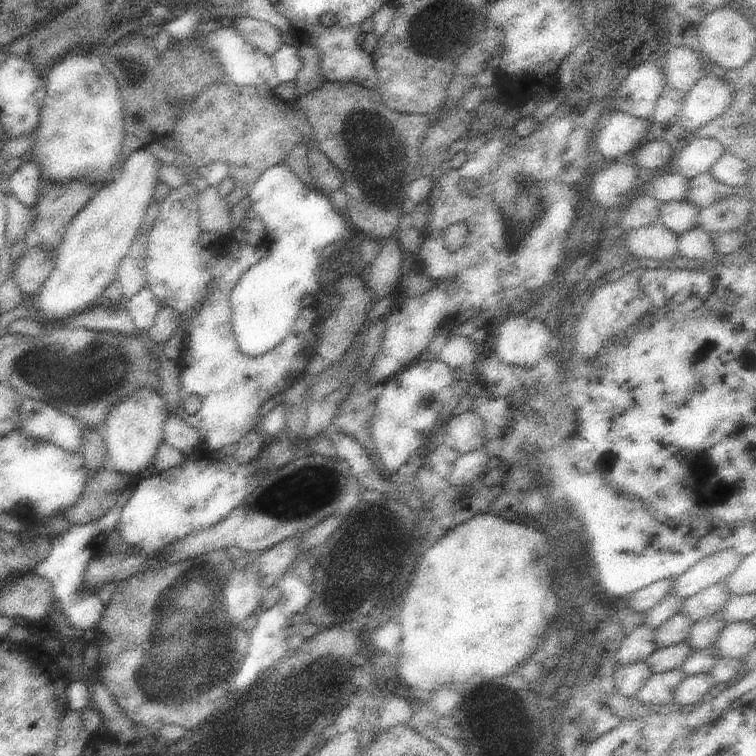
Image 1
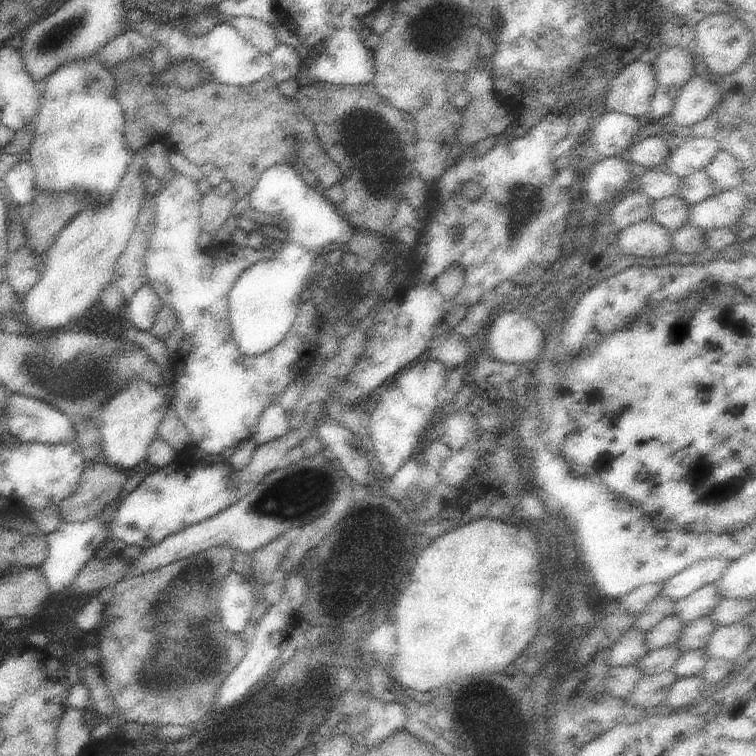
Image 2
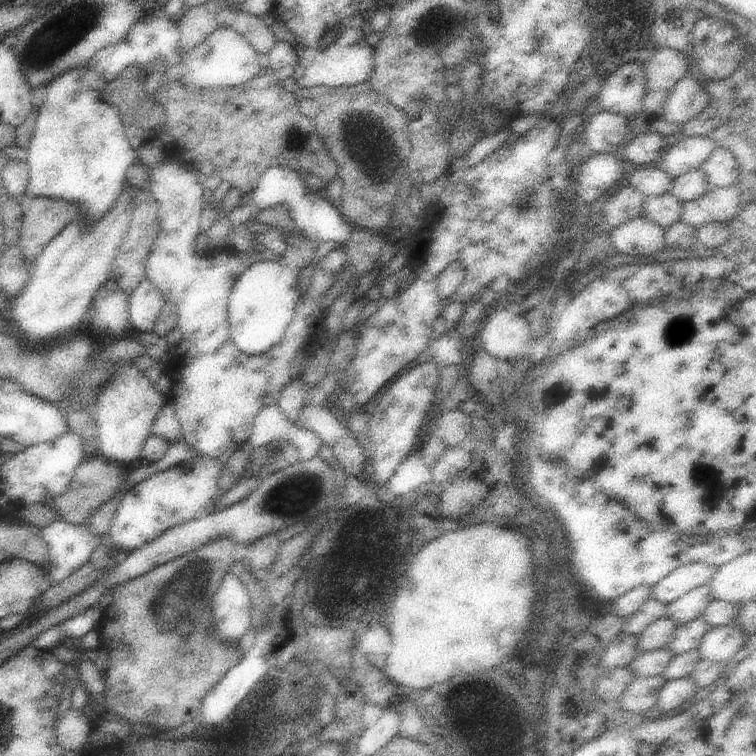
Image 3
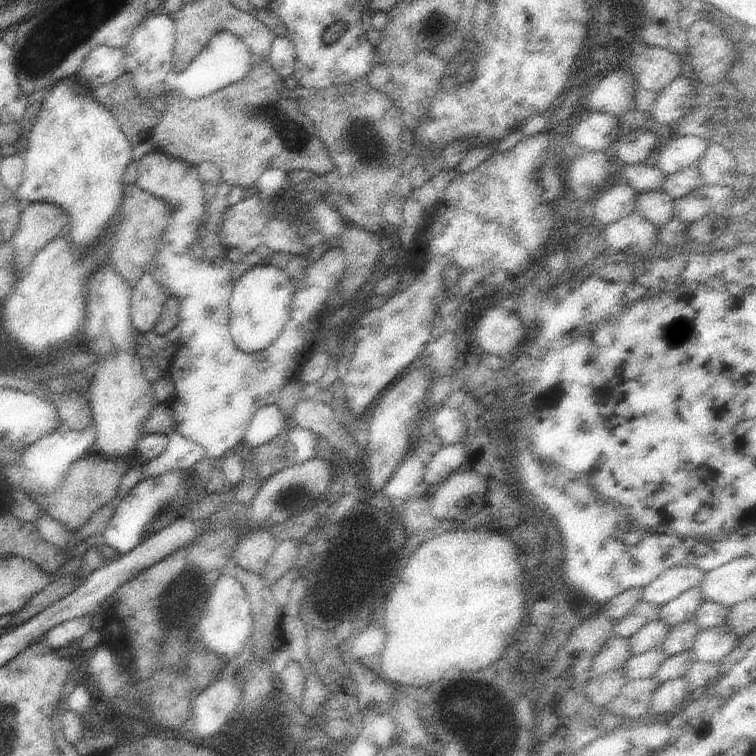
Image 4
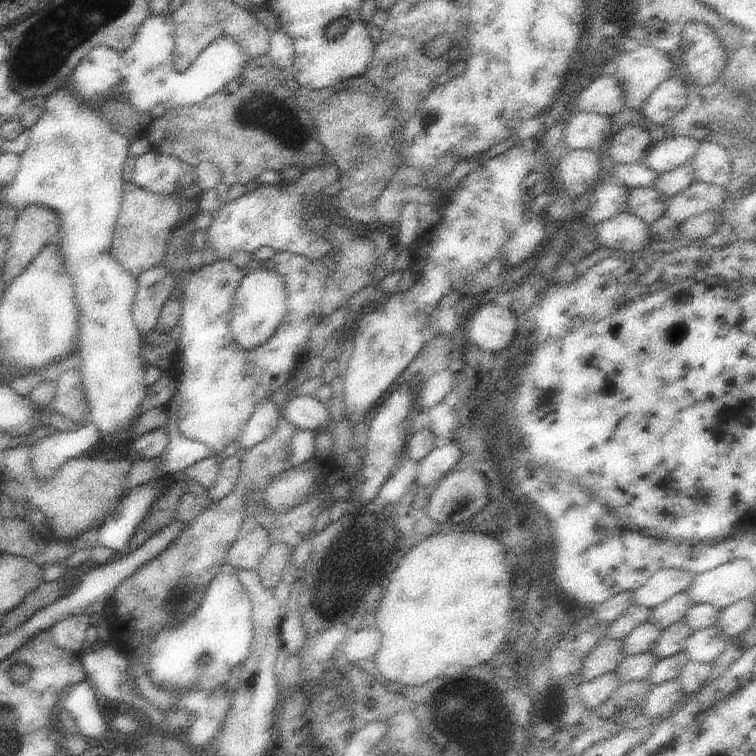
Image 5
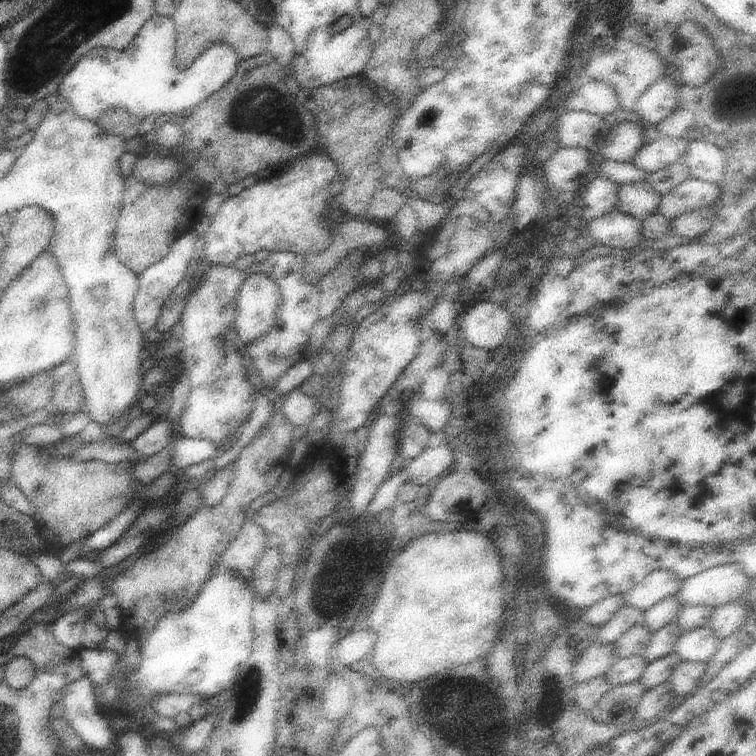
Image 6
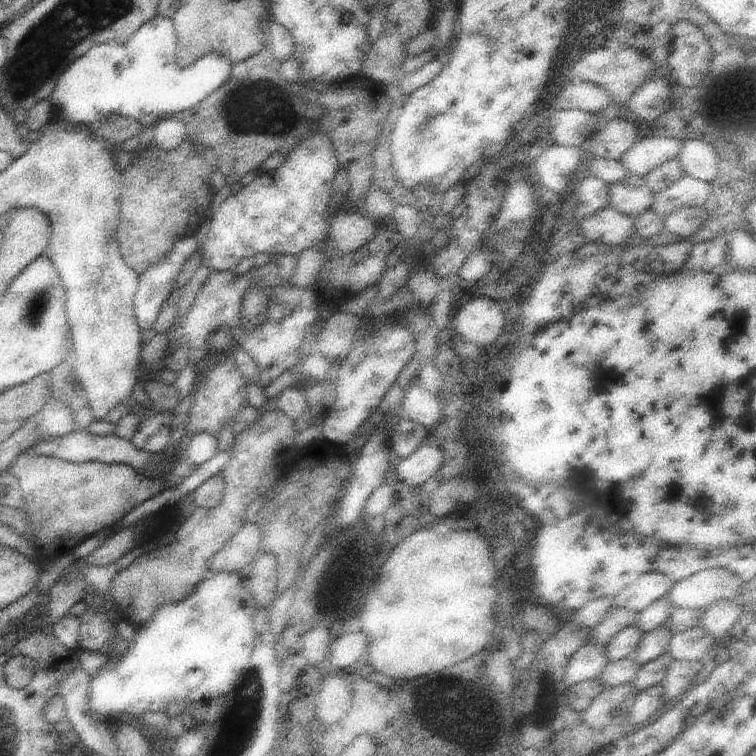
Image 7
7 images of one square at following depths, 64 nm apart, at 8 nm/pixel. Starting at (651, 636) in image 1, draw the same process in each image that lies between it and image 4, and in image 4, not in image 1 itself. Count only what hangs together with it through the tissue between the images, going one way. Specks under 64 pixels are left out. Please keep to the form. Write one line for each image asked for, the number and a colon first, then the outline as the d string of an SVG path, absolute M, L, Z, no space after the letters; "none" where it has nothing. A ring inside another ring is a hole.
2: M629 630L613 648L609 654L609 666L633 666L637 664L641 658L647 656L649 652L649 644L647 644L647 634L641 630Z
3: M623 634L607 646L605 654L601 656L601 668L607 672L615 668L627 668L639 654L643 654L639 648L639 636Z
4: M611 636L605 646L601 646L599 654L593 660L593 678L599 674L607 674L611 670L621 670L627 660L631 660L631 644L629 638L621 636Z

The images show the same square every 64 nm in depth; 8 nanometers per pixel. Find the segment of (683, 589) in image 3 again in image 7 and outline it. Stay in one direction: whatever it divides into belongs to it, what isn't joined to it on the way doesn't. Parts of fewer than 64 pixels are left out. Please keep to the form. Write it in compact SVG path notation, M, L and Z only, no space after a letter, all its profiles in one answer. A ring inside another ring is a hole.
M649 572L639 576L631 586L623 588L621 594L611 598L615 608L629 608L637 614L641 614L649 604L659 602L661 598L667 598L675 582L661 572Z

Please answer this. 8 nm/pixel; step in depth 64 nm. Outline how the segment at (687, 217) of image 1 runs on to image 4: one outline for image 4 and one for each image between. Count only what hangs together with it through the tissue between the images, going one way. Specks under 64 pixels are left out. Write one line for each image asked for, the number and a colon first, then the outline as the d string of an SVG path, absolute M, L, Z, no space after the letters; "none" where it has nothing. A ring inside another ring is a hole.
2: M681 196L653 200L653 222L665 226L671 234L689 224L689 204Z
3: M663 194L659 198L649 196L645 198L645 218L659 224L661 228L671 228L673 224L679 224L683 220L683 202L669 194Z
4: M663 190L637 194L637 214L659 228L665 228L677 216L675 212L675 198Z

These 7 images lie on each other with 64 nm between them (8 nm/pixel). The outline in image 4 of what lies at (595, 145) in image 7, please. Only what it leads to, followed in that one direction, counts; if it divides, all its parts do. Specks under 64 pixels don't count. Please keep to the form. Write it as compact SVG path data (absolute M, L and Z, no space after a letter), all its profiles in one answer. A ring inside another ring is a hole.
M631 130L633 134L629 136L621 136L621 140L613 146L611 154L615 158L615 162L619 164L627 164L627 166L635 166L635 164L643 164L643 162L651 162L651 158L655 158L659 146L659 136L655 132L641 132L641 130Z

